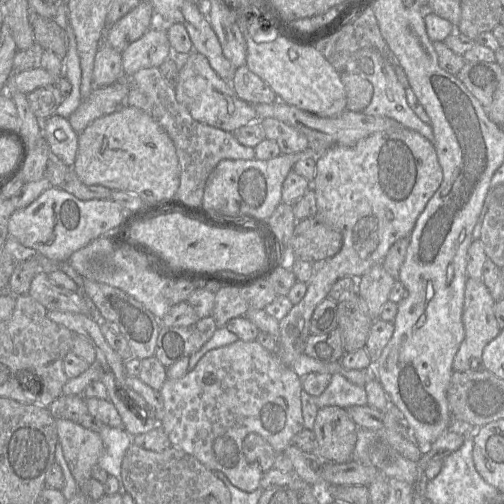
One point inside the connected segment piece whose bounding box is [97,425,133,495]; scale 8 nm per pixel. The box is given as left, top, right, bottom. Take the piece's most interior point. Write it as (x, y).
(116, 441)

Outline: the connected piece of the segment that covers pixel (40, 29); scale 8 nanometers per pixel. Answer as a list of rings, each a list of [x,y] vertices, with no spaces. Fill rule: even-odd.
[[[30,11],[30,24],[39,48],[50,50],[63,59],[68,50],[68,37],[53,18]]]

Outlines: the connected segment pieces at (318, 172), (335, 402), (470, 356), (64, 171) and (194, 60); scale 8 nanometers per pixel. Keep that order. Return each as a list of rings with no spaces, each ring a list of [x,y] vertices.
[[[402,127],[396,131],[377,132],[360,140],[352,147],[332,147],[316,161],[315,176],[311,188],[316,197],[317,217],[323,223],[337,229],[343,236],[340,251],[331,258],[313,262],[314,272],[307,282],[302,300],[293,305],[279,321],[279,337],[275,355],[287,366],[304,353],[306,339],[310,335],[310,319],[316,306],[327,298],[333,284],[340,278],[359,279],[373,265],[382,263],[395,241],[409,237],[426,204],[439,188],[443,172],[432,143],[418,132]]]
[[[333,374],[327,388],[315,398],[315,403],[318,408],[338,406],[346,409],[367,405],[367,400],[364,387],[351,383],[341,374]]]
[[[467,278],[462,313],[465,336],[454,356],[454,371],[463,372],[482,368],[482,353],[484,347],[501,331],[494,315],[495,301],[496,299],[490,293],[482,279]]]
[[[51,152],[44,177],[48,180],[50,186],[61,188],[80,200],[105,200],[111,198],[112,190],[104,186],[82,183],[72,167],[64,164],[59,158],[52,155]]]
[[[194,50],[187,56],[176,57],[178,58],[179,76],[175,86],[175,96],[177,101],[187,108],[194,120],[230,133],[259,121],[254,105],[239,99],[230,82],[217,75],[204,55]]]

